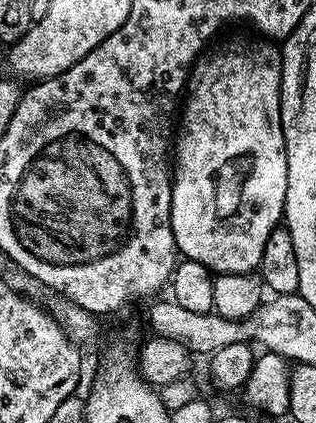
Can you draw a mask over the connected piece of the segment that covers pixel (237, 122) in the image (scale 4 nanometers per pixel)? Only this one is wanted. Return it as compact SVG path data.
M257 40L226 41L219 49L203 52L194 62L184 90L180 132L172 149L170 222L174 241L185 260L204 263L215 275L255 272L268 235L279 228L286 211L288 159L282 130L282 50L269 40Z

